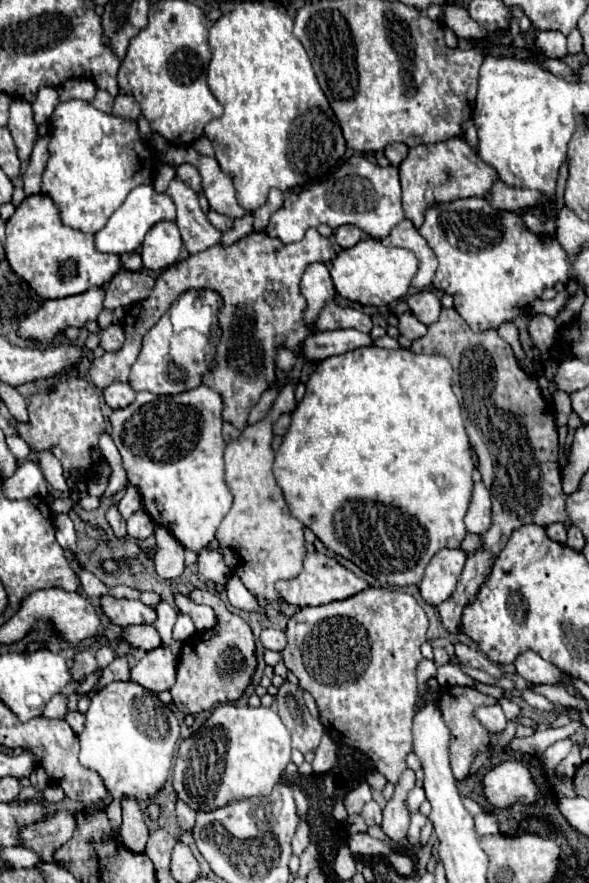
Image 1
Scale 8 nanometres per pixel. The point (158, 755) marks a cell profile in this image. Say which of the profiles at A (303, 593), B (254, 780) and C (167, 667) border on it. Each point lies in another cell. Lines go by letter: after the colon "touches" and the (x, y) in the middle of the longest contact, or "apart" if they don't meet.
A: apart
B: touches (174, 757)
C: touches (142, 686)

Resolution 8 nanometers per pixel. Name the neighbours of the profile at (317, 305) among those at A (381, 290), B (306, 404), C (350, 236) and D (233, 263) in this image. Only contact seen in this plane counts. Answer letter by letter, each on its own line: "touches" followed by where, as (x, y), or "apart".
A: touches (332, 279)
B: apart
C: apart
D: touches (305, 299)

